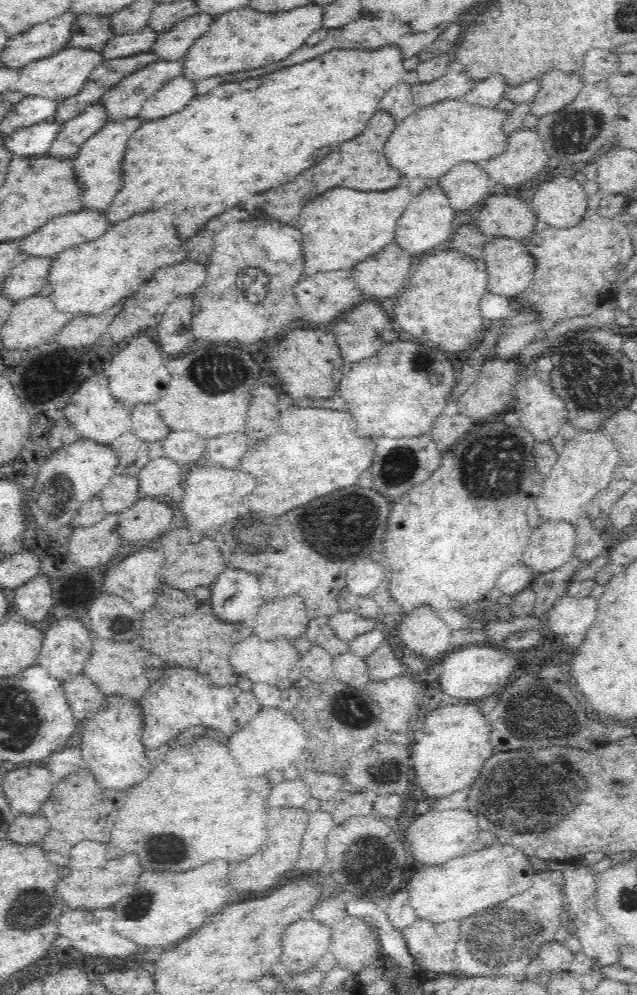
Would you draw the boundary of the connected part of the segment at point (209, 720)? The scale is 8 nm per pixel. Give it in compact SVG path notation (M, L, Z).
M184 668L166 670L162 678L148 688L138 705L142 706L141 715L144 716L142 744L146 750L160 748L180 732L194 726L214 728L226 736L232 736L260 712L260 704L256 702L251 690L243 691L238 685L216 688L202 674Z

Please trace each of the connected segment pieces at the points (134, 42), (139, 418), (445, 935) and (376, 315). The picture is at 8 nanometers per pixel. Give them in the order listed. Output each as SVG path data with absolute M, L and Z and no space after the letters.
M144 26L138 34L124 34L113 36L101 50L103 60L112 58L128 58L138 53L149 52L155 43L158 34L149 26Z
M140 404L132 412L132 433L138 436L140 441L158 442L168 436L166 424L160 420L154 406Z
M418 919L410 930L403 933L419 973L426 973L431 978L456 973L458 932L458 922L430 925Z
M372 302L348 312L344 320L332 328L332 334L342 352L342 360L350 364L370 358L378 354L382 344L394 342L394 338L378 338L392 336L392 324L388 314Z

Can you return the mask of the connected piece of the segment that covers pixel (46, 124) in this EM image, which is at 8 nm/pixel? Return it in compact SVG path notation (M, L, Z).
M50 117L40 124L22 128L10 136L3 137L3 145L12 156L40 158L47 154L60 126L53 121L53 117Z

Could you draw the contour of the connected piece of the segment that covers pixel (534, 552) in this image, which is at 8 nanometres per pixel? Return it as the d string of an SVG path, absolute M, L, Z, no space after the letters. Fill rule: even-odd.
M568 523L542 524L534 532L530 546L522 556L522 564L534 578L552 572L570 562L577 543L575 526Z

